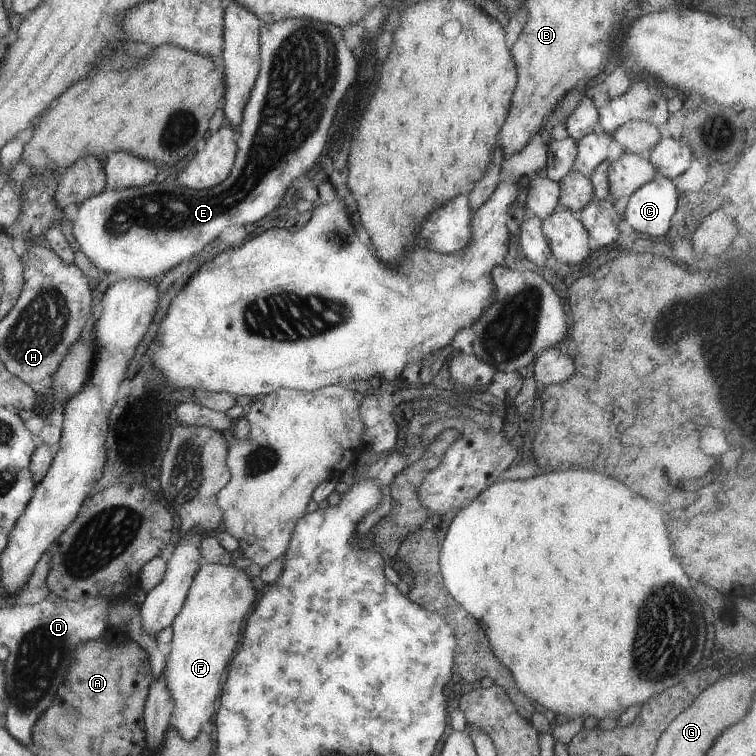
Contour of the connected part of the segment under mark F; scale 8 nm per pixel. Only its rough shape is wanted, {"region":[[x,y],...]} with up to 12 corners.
{"region":[[203,561],[170,625],[169,726],[194,740],[255,600]]}

